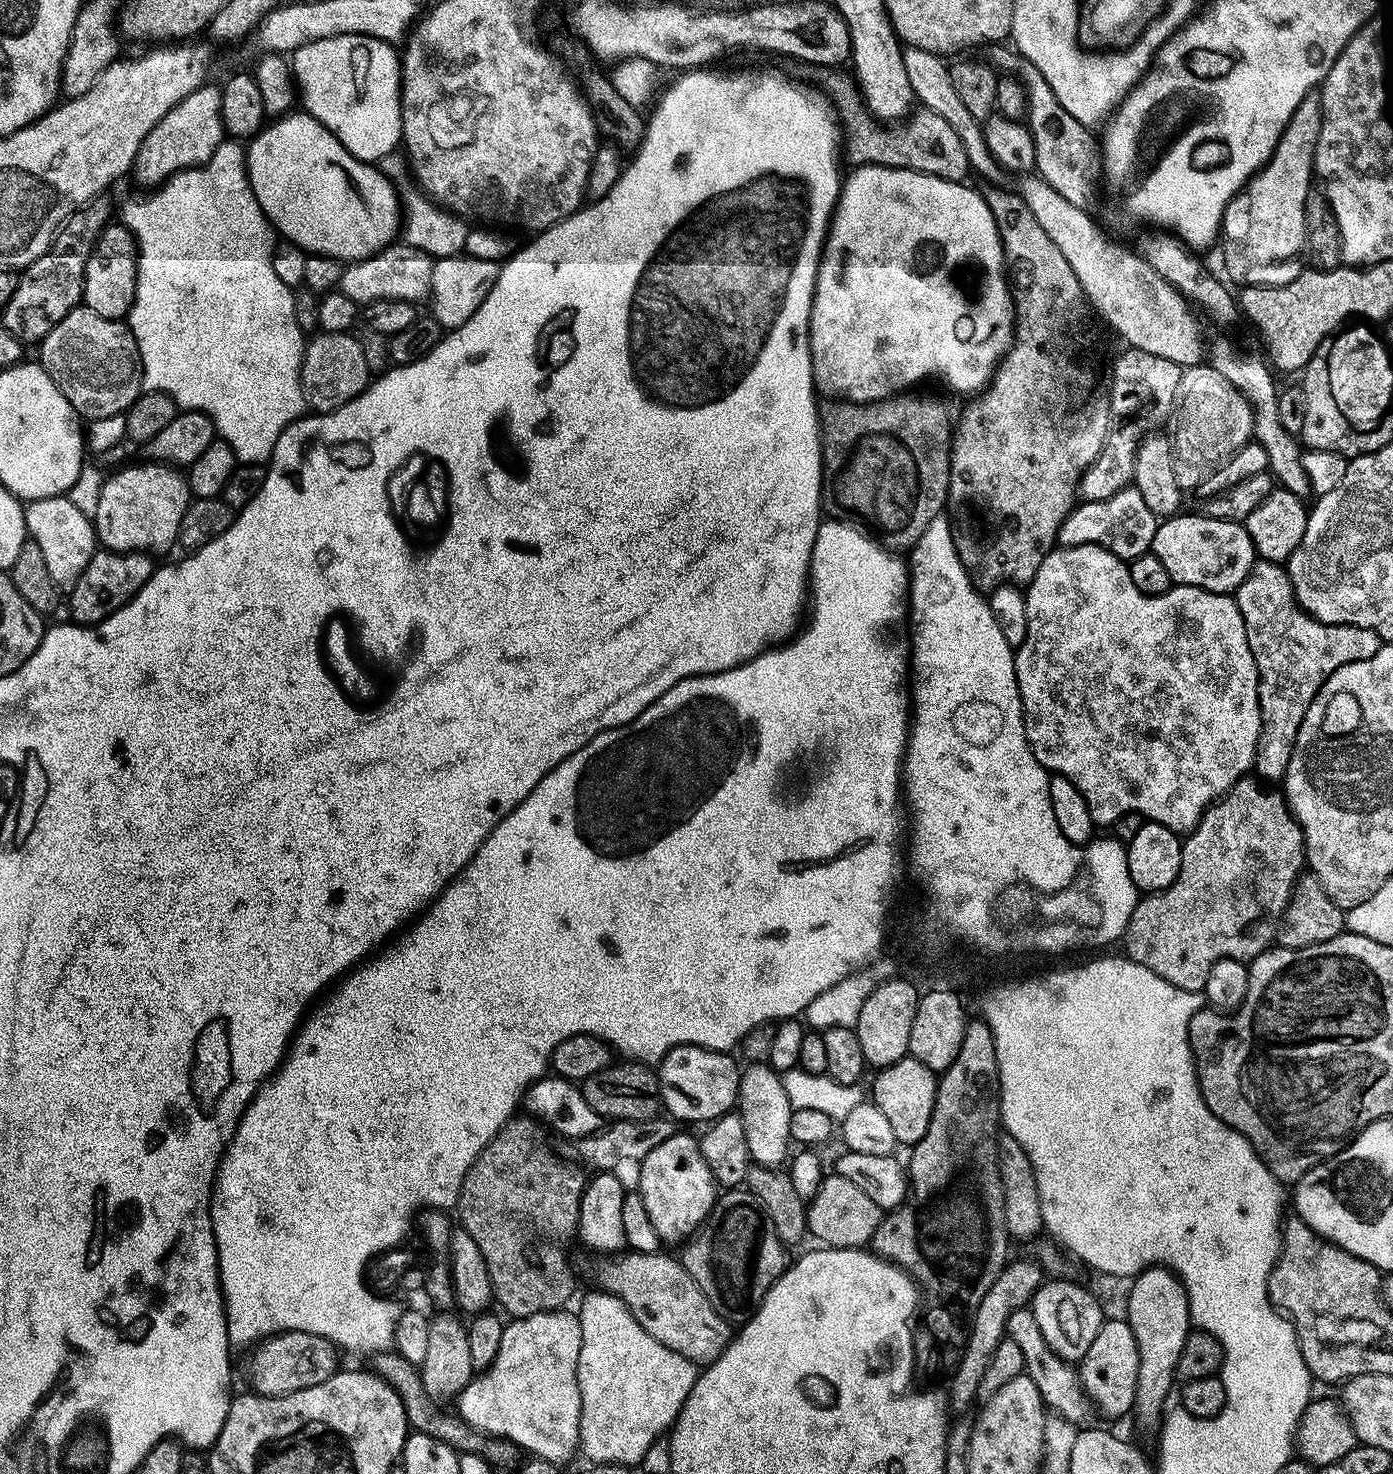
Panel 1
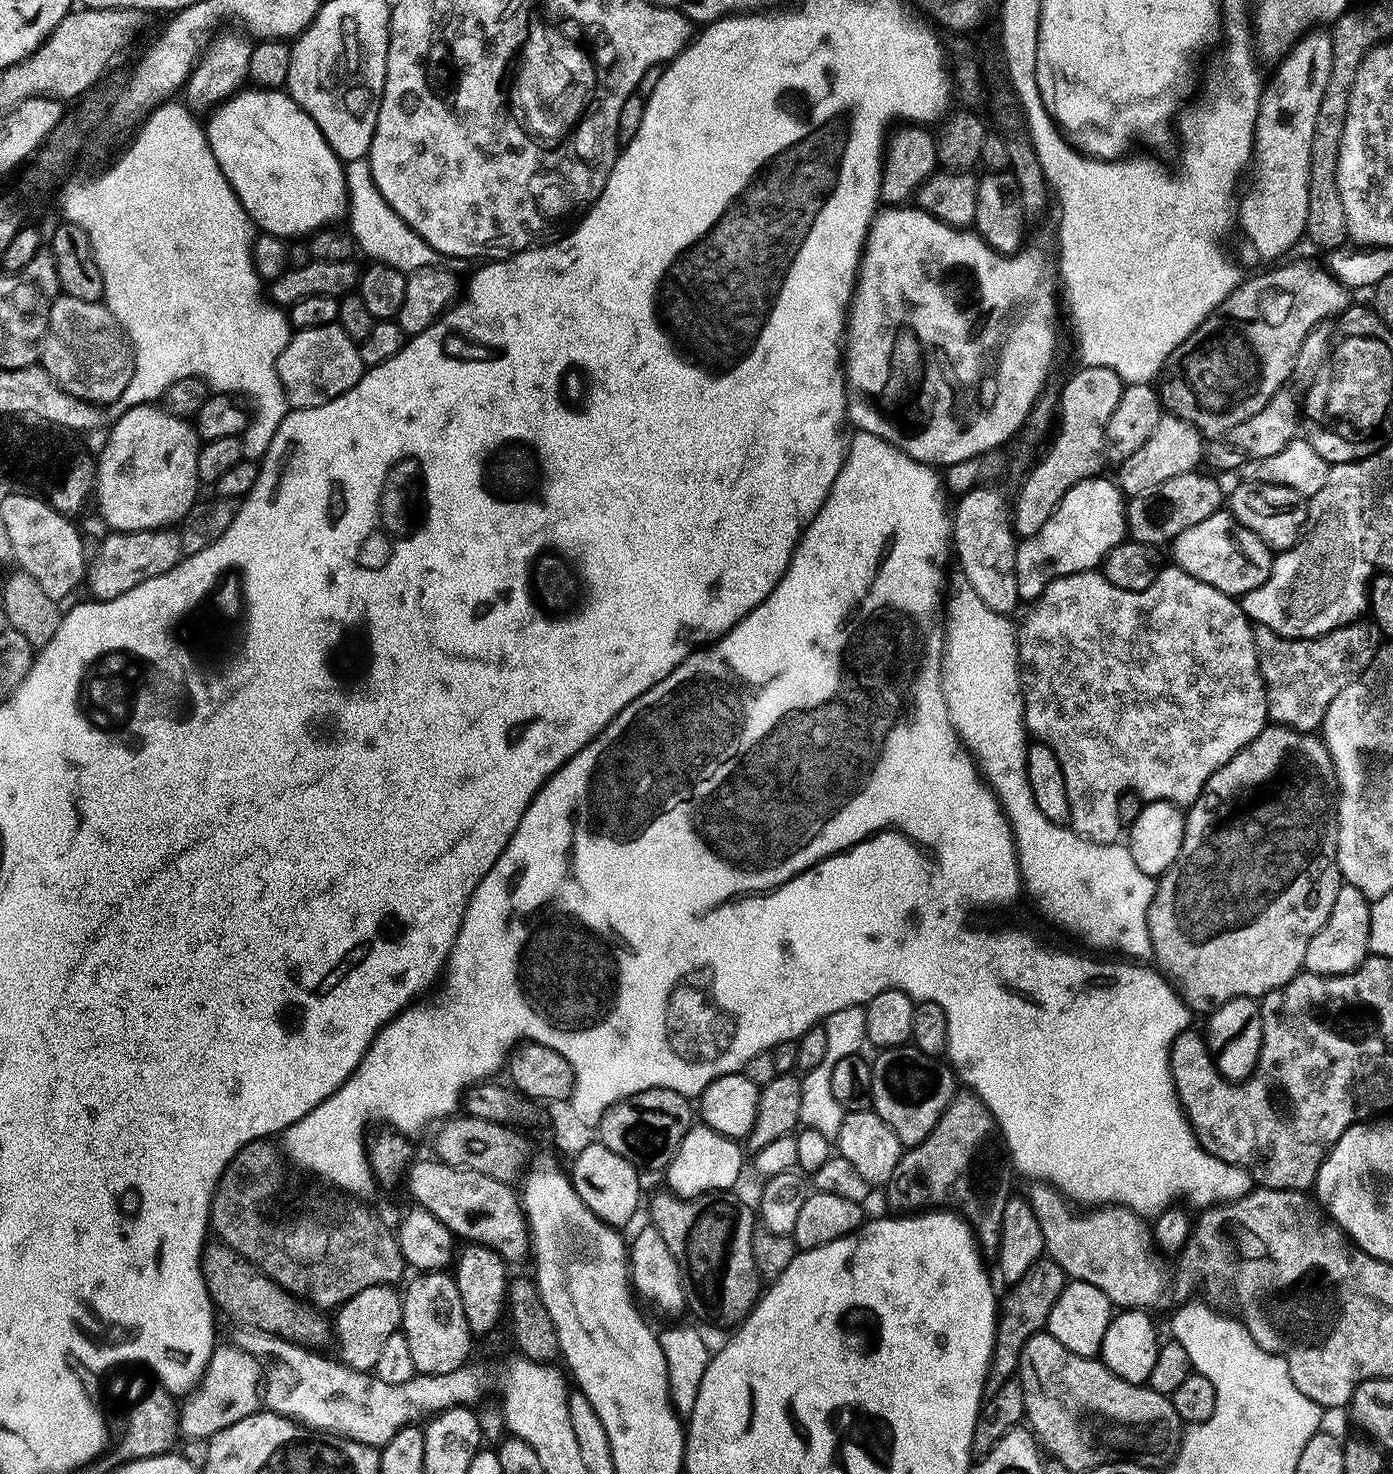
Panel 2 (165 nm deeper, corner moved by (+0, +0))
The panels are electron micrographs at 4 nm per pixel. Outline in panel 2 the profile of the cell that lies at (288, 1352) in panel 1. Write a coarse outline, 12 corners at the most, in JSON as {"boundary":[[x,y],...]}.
{"boundary":[[218,1344],[179,1405],[179,1431],[209,1439],[259,1411],[262,1373]]}

